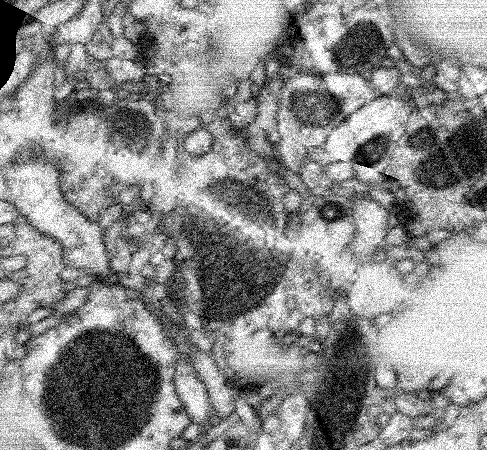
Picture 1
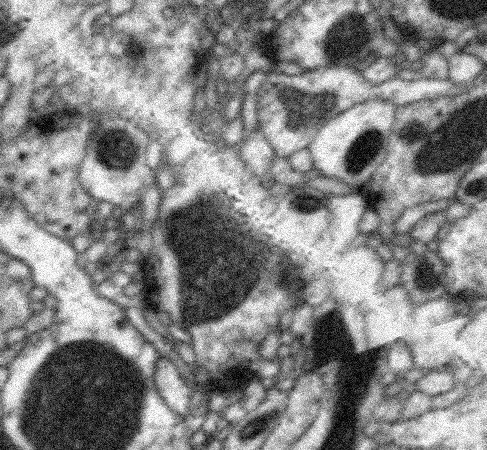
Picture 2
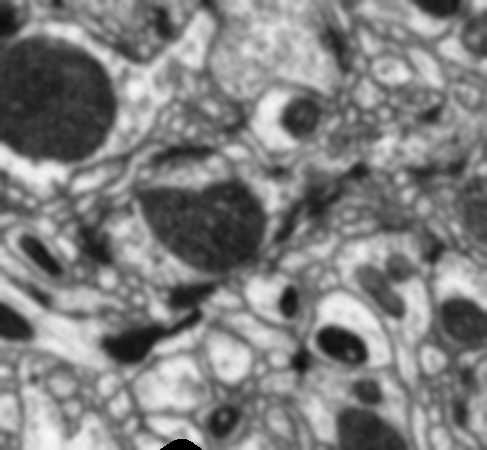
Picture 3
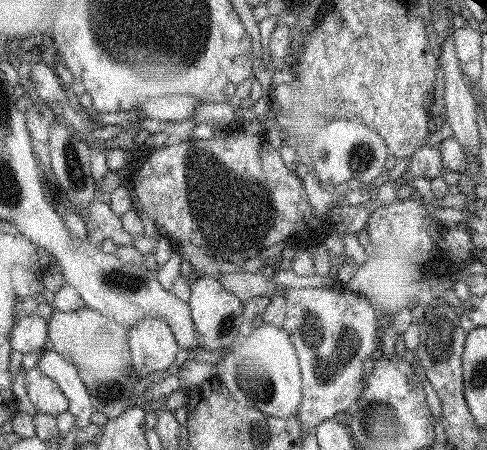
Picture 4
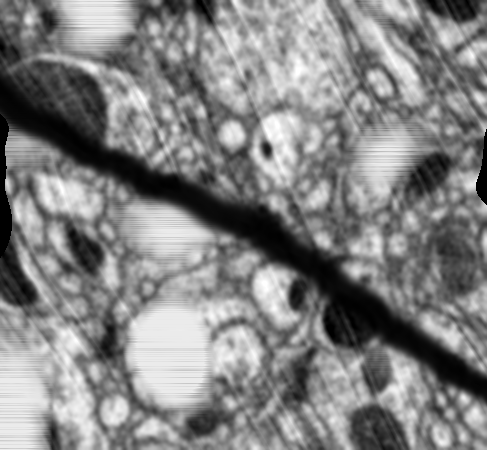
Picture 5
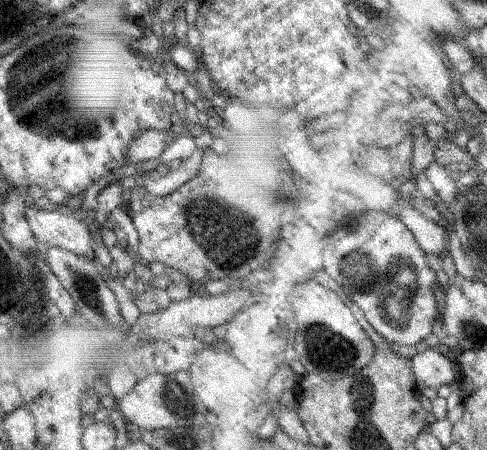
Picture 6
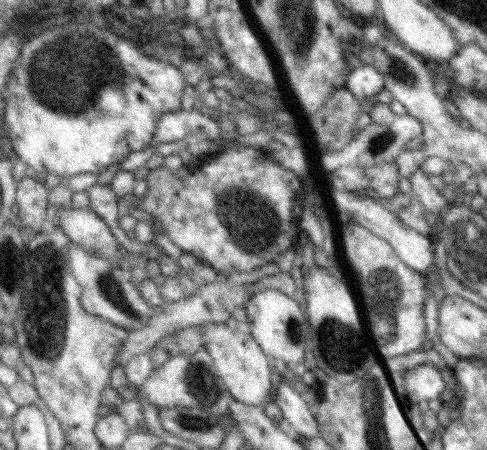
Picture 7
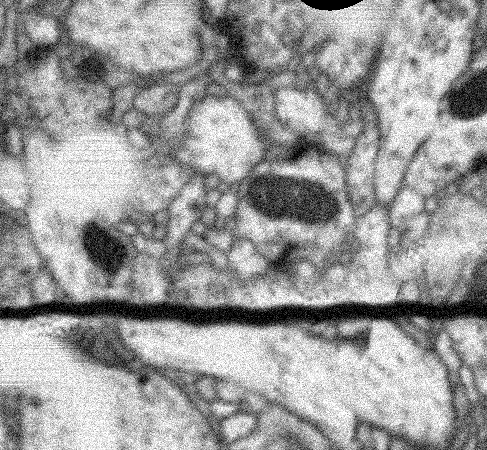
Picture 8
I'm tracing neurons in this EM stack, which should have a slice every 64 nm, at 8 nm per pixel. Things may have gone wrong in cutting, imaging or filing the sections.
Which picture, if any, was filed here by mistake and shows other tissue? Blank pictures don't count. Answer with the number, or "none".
8

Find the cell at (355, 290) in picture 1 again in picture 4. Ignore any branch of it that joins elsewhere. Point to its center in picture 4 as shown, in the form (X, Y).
(151, 346)

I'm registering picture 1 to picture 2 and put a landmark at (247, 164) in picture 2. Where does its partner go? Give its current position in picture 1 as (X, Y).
(283, 168)

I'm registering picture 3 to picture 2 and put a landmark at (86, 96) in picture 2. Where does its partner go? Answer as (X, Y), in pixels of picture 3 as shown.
(352, 72)

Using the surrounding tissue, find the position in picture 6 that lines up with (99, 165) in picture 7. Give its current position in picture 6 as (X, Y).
(82, 179)

